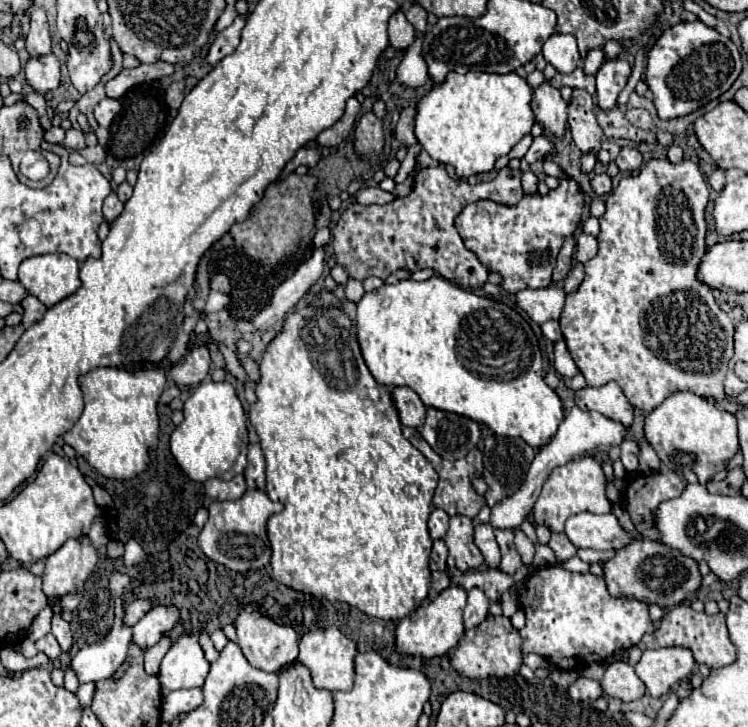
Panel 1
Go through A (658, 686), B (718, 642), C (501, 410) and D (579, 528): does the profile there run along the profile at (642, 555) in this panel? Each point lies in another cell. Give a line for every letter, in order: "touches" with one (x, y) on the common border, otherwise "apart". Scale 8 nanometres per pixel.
A: apart
B: touches (677, 606)
C: apart
D: touches (625, 545)

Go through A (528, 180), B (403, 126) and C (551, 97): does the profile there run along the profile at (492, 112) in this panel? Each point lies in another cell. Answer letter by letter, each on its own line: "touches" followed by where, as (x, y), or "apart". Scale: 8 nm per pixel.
A: apart
B: touches (414, 126)
C: touches (531, 107)

